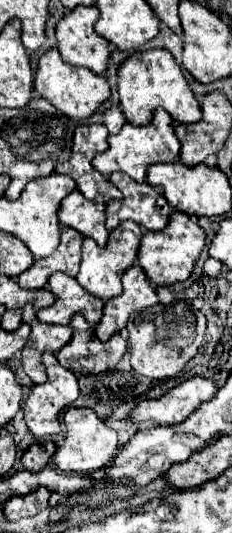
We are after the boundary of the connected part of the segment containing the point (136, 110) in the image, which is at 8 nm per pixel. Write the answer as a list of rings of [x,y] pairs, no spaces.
[[[148,49],[130,55],[118,67],[118,93],[120,107],[128,123],[148,125],[154,117],[154,109],[164,107],[176,123],[198,123],[202,119],[200,103],[196,101],[190,85],[186,83],[180,65],[174,61],[172,53],[166,49]]]

